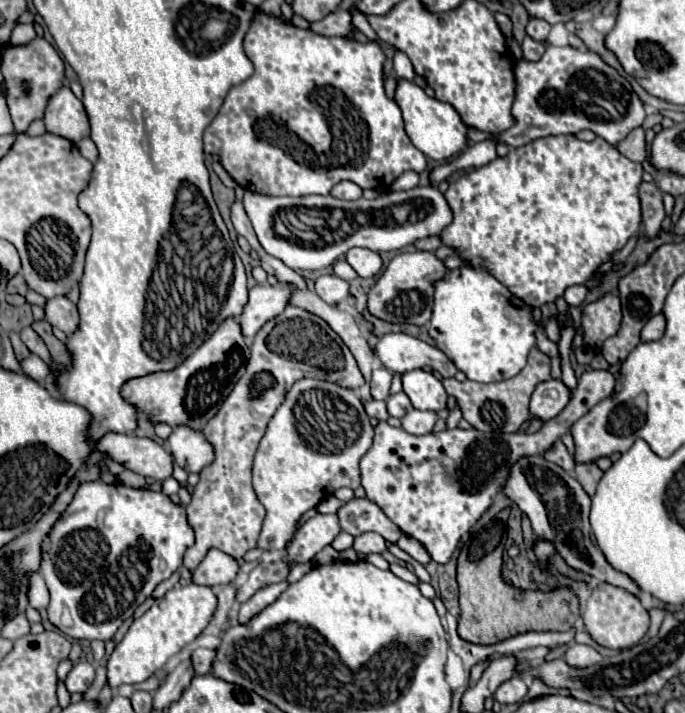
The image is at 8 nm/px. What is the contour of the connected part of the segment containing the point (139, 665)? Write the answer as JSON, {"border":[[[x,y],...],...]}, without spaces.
{"border":[[[188,584],[176,586],[162,598],[156,598],[150,610],[132,622],[122,642],[116,644],[108,658],[108,684],[136,684],[150,678],[160,670],[172,656],[176,656],[186,644],[194,642],[198,634],[206,628],[216,608],[216,596],[208,586]]]}

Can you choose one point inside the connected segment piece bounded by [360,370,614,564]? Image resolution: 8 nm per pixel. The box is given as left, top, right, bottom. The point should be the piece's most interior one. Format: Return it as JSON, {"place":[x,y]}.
{"place":[434,487]}

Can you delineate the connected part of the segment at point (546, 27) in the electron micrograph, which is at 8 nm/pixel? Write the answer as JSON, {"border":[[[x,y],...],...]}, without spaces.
{"border":[[[530,18],[528,26],[526,26],[526,34],[536,40],[536,42],[548,42],[548,34],[550,34],[550,24],[538,18]]]}

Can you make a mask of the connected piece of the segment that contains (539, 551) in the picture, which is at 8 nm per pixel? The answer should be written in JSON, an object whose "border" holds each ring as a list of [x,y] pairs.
{"border":[[[536,540],[534,554],[536,554],[536,558],[538,558],[538,560],[544,564],[544,562],[548,560],[548,556],[552,556],[552,554],[554,554],[552,544],[550,544],[550,542],[544,542],[544,540]]]}

